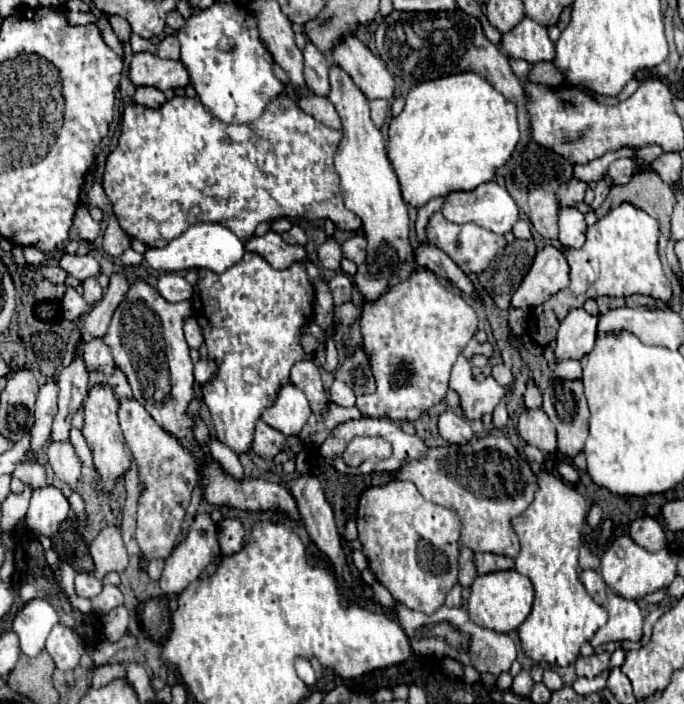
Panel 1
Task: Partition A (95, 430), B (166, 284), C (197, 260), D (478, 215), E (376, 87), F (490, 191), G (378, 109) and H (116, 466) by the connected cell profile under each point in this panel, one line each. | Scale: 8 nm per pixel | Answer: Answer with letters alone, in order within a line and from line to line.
A H
B
C
D F
E
G

